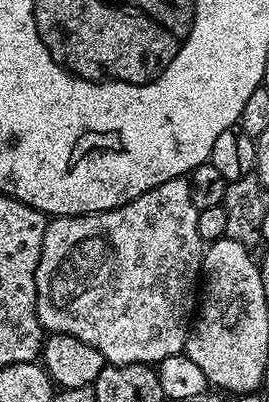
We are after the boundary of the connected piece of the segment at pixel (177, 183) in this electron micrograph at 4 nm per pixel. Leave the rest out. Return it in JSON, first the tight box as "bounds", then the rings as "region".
{"bounds":[35,177,205,366],"region":[[[187,177],[169,179],[169,183],[161,183],[161,187],[153,187],[153,191],[145,191],[145,195],[137,195],[129,203],[116,209],[101,211],[100,213],[86,213],[76,217],[52,217],[48,220],[45,231],[45,243],[41,249],[41,259],[37,263],[37,299],[35,306],[39,315],[39,322],[48,334],[60,333],[73,335],[73,339],[81,339],[81,343],[89,343],[89,347],[97,347],[101,351],[104,362],[108,365],[124,365],[125,363],[141,363],[154,366],[164,361],[169,355],[184,352],[193,322],[193,314],[197,309],[197,294],[201,289],[201,270],[205,242],[201,235],[197,235],[197,219],[194,215],[188,217],[171,217],[171,213],[192,212],[191,183]]]}

